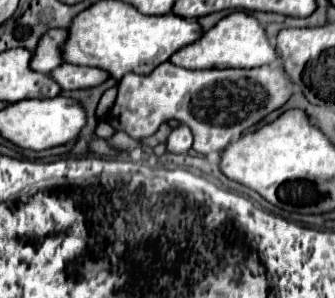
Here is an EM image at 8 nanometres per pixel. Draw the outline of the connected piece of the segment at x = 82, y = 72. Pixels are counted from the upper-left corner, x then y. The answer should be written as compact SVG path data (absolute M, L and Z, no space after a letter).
M66 62L62 66L58 66L58 70L50 72L50 76L58 82L58 86L62 86L62 90L90 88L90 86L98 86L110 78L110 74L100 68L76 66L76 64L66 64Z

